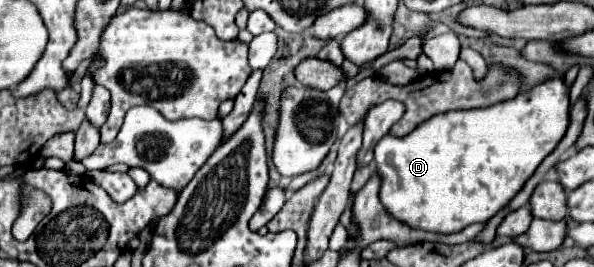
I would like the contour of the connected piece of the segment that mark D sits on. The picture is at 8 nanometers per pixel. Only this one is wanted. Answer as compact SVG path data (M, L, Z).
M550 79L532 91L520 93L512 101L496 103L484 109L446 111L444 115L426 119L406 137L386 135L374 147L376 173L382 181L380 201L384 209L400 223L432 233L458 233L472 223L492 219L512 201L550 151L556 149L568 129L568 111L570 99L564 81Z

